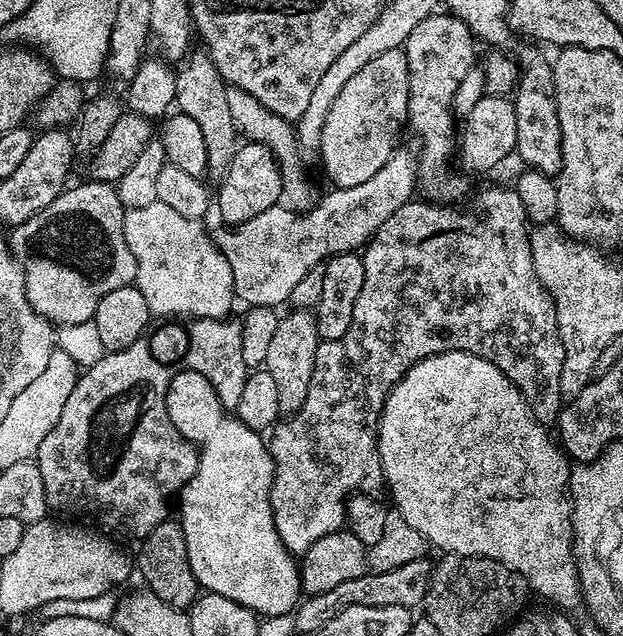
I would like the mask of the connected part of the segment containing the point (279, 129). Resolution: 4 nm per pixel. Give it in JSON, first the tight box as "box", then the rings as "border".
{"box":[227,88,312,212],"border":[[[237,88],[227,89],[228,108],[232,112],[232,120],[236,124],[239,135],[246,142],[260,142],[270,151],[275,162],[278,163],[282,171],[282,197],[281,201],[291,210],[305,212],[311,209],[312,198],[310,200],[310,182],[306,179],[306,174],[302,171],[302,157],[304,151],[298,145],[298,135],[295,127],[291,123],[285,122],[280,116],[268,112],[256,96]]]}

